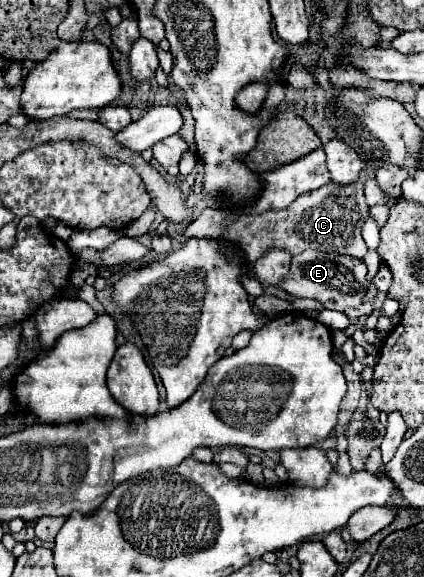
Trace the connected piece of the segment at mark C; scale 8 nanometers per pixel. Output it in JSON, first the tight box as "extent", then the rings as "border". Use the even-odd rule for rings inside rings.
{"extent":[182,167,376,263],"border":[[[364,167],[360,177],[352,185],[328,183],[320,189],[298,195],[286,209],[270,209],[260,215],[224,215],[214,207],[202,211],[202,215],[190,221],[182,237],[222,237],[238,245],[250,263],[256,263],[268,249],[284,249],[290,255],[302,253],[306,249],[328,249],[328,253],[350,255],[364,259],[368,247],[362,239],[362,227],[370,217],[370,207],[364,197],[366,179],[376,177],[372,167]]]}

